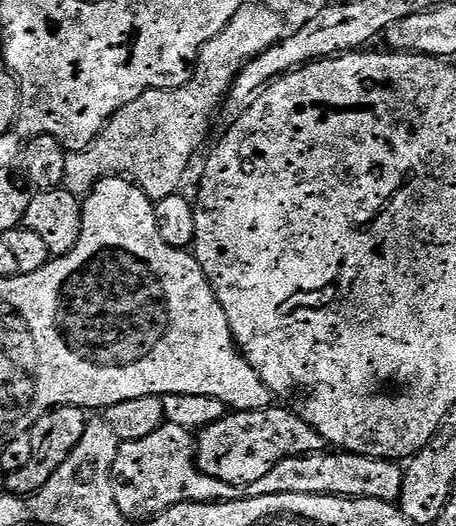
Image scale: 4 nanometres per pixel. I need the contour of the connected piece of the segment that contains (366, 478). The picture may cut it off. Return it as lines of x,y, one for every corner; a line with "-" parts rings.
350,451
300,455
296,459
286,459
276,468
276,476
282,482
279,484
292,493
340,495
343,499
379,499
385,503
397,500
402,487
402,473
403,468
397,462
353,455

